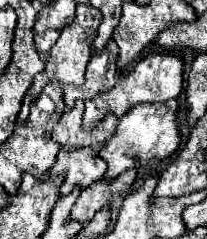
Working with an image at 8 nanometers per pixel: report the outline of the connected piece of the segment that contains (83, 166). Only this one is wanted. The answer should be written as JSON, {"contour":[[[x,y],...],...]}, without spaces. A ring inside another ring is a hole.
{"contour":[[[77,148],[77,150],[61,150],[57,154],[55,166],[49,170],[51,176],[65,174],[65,180],[61,184],[61,196],[71,194],[71,190],[79,188],[85,190],[87,186],[99,182],[105,178],[105,162],[97,154],[97,148]]]}

